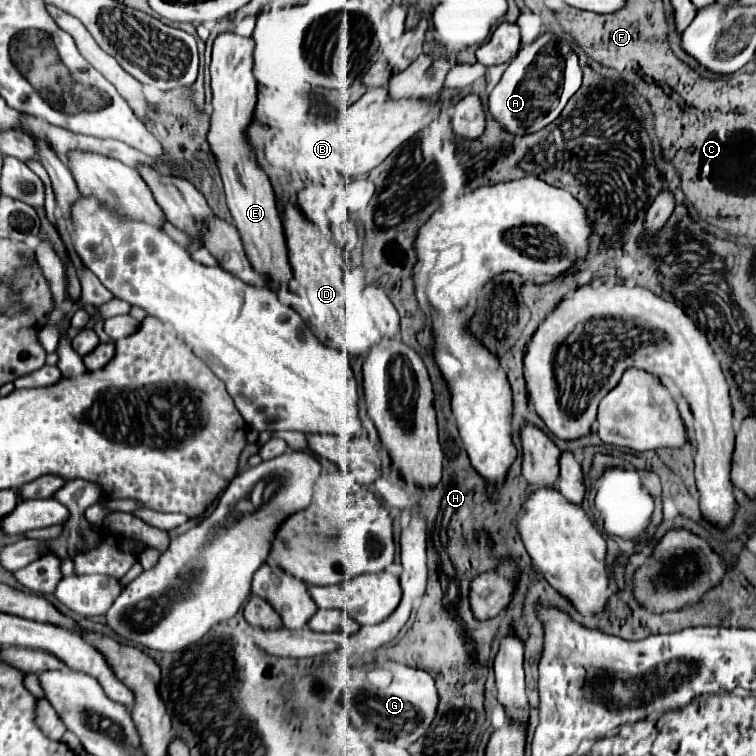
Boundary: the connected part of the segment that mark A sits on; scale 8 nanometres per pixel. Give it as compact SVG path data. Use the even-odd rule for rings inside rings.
M546 32L530 46L518 52L518 56L506 68L502 80L496 84L488 98L488 112L512 136L526 136L540 132L554 122L564 110L566 102L582 84L582 70L576 54L564 38Z

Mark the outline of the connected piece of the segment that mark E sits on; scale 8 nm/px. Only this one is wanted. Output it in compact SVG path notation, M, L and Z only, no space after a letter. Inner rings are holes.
M234 30L218 34L212 50L212 122L208 142L218 160L226 202L232 212L234 224L244 238L244 248L248 250L248 258L256 270L264 270L264 274L272 274L272 278L292 278L292 270L286 258L286 238L282 218L276 210L274 192L266 174L258 168L250 144L246 142L246 126L252 120L252 112L256 106L256 80L254 80L254 40L252 36L244 38Z

